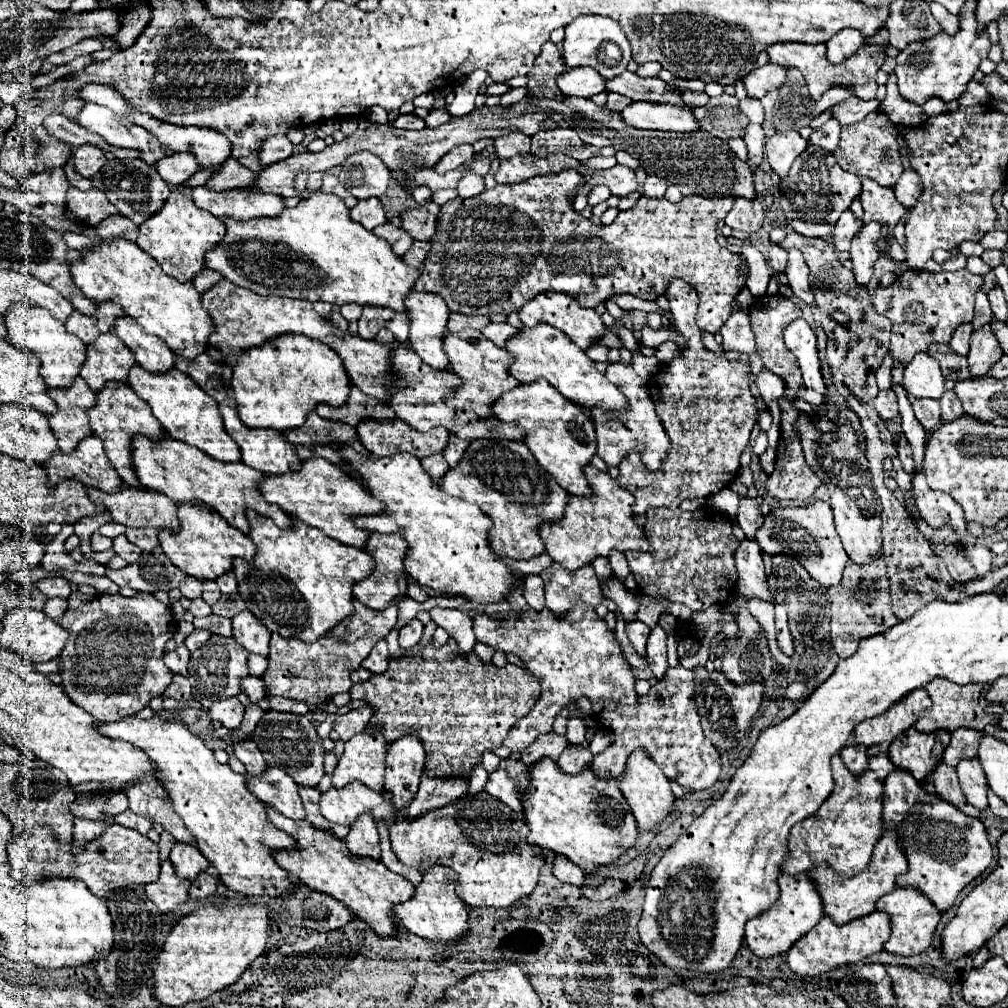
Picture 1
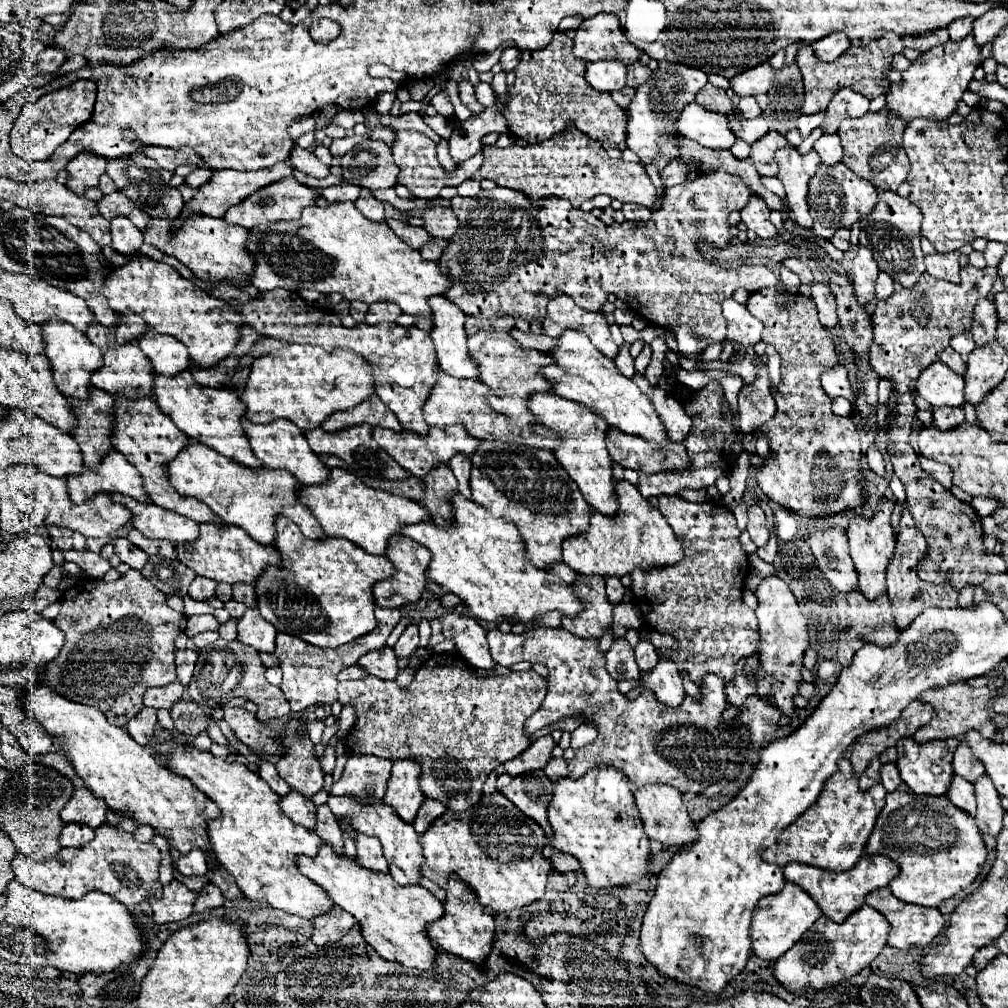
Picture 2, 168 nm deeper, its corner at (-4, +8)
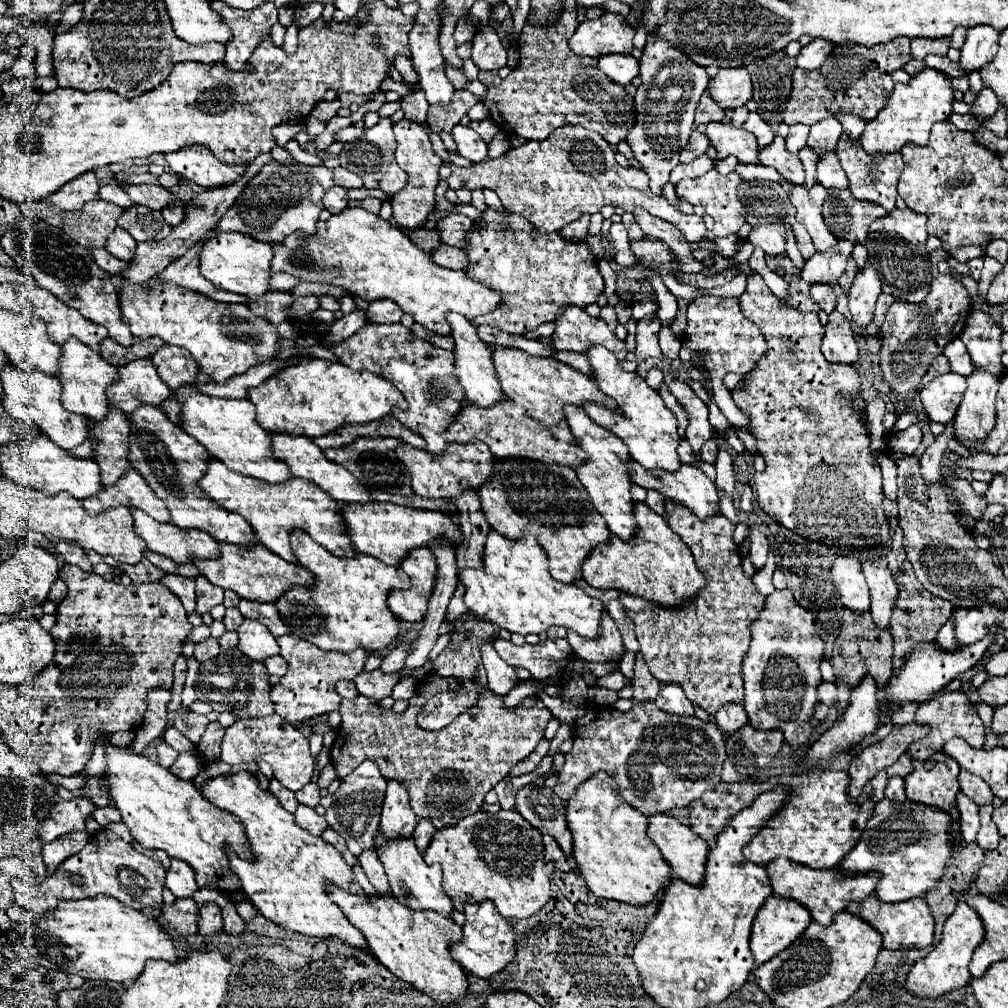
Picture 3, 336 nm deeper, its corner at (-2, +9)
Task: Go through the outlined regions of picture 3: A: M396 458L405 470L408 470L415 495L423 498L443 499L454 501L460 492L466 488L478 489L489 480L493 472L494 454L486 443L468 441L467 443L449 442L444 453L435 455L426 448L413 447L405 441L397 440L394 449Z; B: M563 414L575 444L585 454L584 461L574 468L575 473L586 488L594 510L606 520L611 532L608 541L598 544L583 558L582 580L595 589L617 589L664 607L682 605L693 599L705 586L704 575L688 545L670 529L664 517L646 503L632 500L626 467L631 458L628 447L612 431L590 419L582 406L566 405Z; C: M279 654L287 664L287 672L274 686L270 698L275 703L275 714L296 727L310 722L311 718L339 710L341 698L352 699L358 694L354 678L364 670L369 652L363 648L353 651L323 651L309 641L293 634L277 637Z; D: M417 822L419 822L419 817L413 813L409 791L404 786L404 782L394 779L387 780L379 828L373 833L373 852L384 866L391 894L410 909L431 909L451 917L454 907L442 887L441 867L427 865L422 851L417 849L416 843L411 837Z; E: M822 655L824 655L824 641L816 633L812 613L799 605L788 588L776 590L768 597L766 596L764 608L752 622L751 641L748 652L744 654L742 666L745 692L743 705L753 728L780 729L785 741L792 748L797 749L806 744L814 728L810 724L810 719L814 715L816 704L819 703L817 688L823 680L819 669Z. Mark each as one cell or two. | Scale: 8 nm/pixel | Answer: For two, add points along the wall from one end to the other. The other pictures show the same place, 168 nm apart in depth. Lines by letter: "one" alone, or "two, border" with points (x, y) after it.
A: one
B: two, border (633, 501), (632, 515), (635, 526), (631, 536), (624, 540), (616, 534), (611, 534)
C: two, border (353, 680), (340, 679), (335, 684), (334, 689), (341, 697)
D: two, border (379, 829), (391, 837), (410, 836)
E: one

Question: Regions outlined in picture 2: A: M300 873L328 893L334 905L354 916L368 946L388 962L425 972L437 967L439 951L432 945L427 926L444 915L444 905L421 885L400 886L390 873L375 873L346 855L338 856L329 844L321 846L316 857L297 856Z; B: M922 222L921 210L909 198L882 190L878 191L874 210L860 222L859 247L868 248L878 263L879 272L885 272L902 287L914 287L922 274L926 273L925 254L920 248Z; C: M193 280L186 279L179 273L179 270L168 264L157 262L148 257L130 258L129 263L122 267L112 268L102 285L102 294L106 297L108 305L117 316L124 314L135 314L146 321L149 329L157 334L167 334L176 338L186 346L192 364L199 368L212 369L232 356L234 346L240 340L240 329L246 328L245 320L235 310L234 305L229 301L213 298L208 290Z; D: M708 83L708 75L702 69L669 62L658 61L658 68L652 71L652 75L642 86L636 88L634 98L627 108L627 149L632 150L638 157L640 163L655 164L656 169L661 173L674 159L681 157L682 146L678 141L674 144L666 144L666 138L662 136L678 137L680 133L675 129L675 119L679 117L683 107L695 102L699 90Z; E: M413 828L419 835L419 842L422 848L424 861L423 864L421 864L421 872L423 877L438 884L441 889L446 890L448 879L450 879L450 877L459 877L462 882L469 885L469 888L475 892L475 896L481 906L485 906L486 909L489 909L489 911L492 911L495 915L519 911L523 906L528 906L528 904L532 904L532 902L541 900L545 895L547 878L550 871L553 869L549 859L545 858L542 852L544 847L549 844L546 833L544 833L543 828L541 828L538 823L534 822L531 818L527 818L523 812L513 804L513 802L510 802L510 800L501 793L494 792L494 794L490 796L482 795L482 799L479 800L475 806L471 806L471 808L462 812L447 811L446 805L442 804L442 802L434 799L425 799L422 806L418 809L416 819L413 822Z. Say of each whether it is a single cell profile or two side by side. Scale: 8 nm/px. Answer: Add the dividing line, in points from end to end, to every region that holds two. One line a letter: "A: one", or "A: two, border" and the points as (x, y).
A: one
B: one
C: one
D: one
E: two, border (447, 811), (432, 824), (419, 835)

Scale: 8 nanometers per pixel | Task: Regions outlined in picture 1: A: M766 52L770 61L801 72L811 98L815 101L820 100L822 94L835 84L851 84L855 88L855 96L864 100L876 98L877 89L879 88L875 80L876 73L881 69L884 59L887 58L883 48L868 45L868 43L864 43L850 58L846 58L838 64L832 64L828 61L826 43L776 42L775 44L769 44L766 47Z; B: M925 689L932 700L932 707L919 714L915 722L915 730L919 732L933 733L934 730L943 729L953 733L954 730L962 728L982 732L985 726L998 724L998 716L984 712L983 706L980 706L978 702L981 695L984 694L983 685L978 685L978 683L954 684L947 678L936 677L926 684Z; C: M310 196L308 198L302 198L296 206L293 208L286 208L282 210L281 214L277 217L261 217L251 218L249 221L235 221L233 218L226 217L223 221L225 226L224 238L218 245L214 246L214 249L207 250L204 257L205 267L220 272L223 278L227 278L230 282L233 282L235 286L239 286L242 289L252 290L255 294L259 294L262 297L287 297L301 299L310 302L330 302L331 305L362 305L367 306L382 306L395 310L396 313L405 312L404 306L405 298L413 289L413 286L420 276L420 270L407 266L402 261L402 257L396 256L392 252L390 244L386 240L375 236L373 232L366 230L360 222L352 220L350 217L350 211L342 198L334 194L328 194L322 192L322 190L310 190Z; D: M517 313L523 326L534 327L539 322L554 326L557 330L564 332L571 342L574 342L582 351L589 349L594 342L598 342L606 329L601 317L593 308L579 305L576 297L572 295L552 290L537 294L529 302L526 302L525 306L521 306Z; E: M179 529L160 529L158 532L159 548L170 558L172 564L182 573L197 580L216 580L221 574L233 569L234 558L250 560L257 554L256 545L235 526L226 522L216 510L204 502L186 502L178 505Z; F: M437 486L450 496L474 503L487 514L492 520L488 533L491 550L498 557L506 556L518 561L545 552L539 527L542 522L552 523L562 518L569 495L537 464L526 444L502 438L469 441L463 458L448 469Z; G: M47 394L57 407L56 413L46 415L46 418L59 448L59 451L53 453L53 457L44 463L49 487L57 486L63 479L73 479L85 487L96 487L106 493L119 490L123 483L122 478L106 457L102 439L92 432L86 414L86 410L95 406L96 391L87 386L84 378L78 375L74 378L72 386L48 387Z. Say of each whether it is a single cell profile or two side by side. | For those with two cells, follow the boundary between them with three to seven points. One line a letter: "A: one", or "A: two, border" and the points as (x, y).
A: one
B: one
C: one
D: one
E: one
F: one
G: two, border (93, 433), (86, 435), (68, 453), (59, 451)

